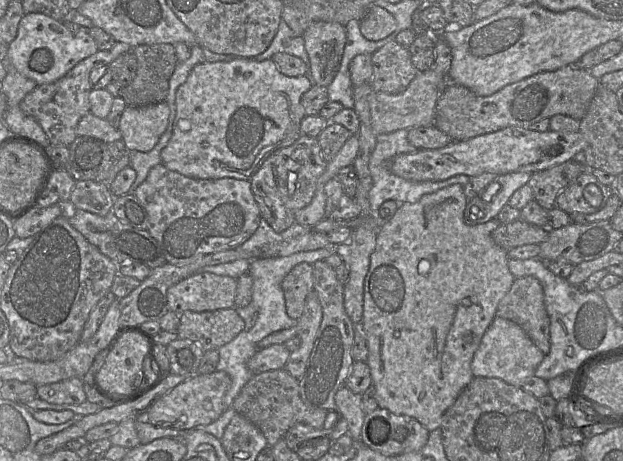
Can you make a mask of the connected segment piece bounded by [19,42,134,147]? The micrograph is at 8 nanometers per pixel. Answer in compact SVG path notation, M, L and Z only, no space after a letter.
M115 42L113 47L109 50L98 50L95 54L83 59L76 64L66 75L55 82L49 84L37 85L24 99L20 102L20 109L26 114L33 117L45 132L49 144L51 146L67 146L77 137L76 129L79 121L90 112L89 94L92 90L90 83L90 73L93 69L101 66L109 66L119 55L129 52L132 48L128 44L122 42Z

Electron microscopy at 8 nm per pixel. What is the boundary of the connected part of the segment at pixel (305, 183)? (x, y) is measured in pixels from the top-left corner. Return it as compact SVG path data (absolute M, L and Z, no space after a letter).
M300 136L292 145L276 150L263 161L250 183L262 218L274 231L283 232L296 222L296 214L311 203L327 165L317 138L309 136Z

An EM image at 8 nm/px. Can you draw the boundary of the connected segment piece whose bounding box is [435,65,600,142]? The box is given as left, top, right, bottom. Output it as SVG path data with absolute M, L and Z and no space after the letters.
M568 65L555 71L540 72L506 85L490 96L478 96L465 86L449 83L437 102L435 126L447 134L452 142L499 131L507 127L530 127L542 119L567 115L580 121L599 86L587 69Z

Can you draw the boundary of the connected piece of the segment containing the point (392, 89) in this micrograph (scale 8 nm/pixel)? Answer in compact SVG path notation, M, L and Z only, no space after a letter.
M390 41L371 54L375 92L399 94L404 92L419 73L413 65L408 47Z

